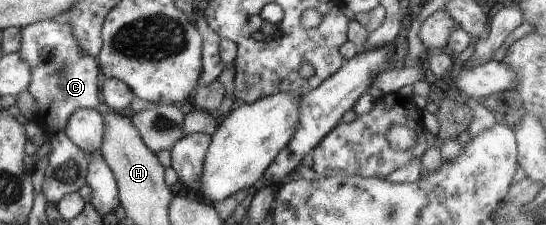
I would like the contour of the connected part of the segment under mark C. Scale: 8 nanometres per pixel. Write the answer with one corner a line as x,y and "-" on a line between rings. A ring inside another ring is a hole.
41,20
19,29
19,55
29,64
30,82
27,91
37,103
37,111
29,121
36,123
47,135
61,131
67,118
77,108
94,108
100,103
101,80
96,58
82,52
71,35
71,25

